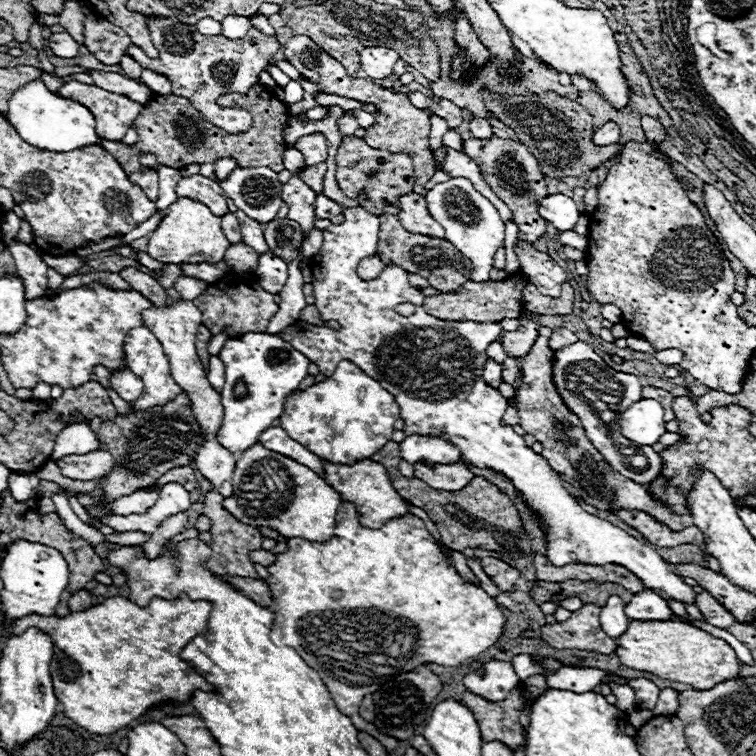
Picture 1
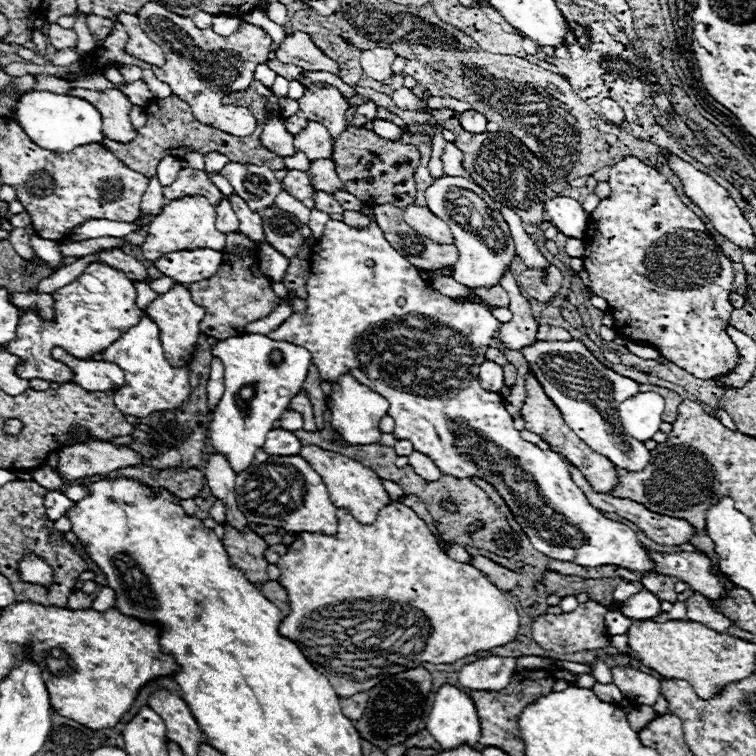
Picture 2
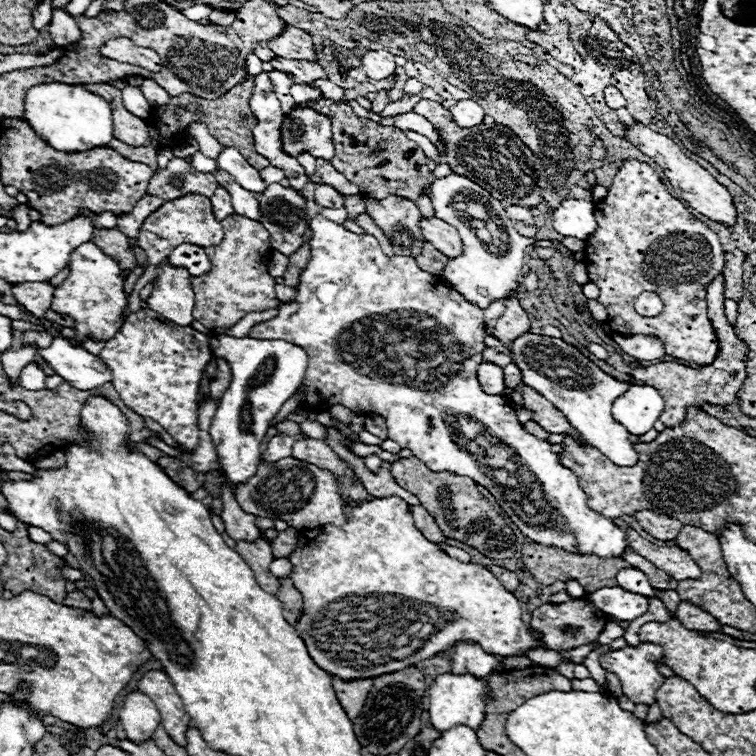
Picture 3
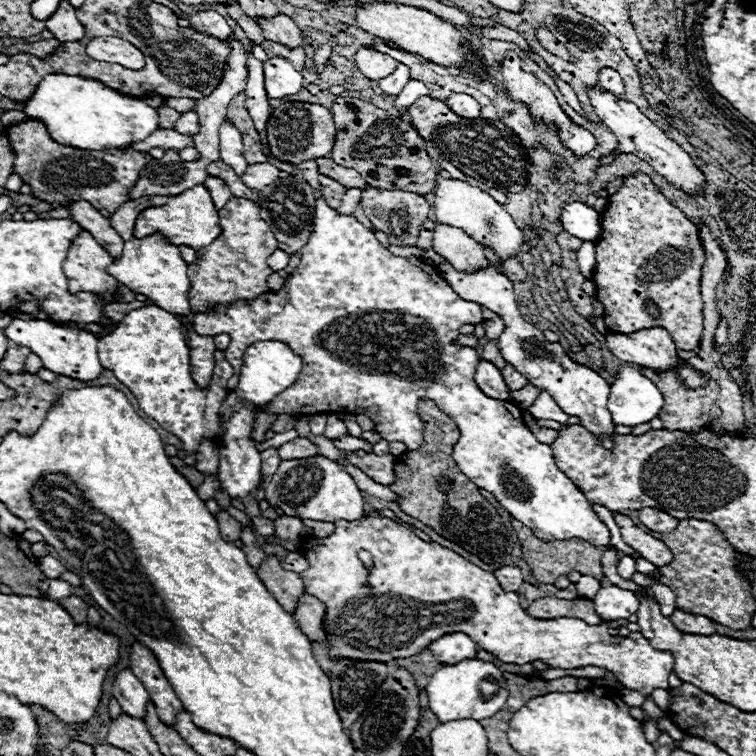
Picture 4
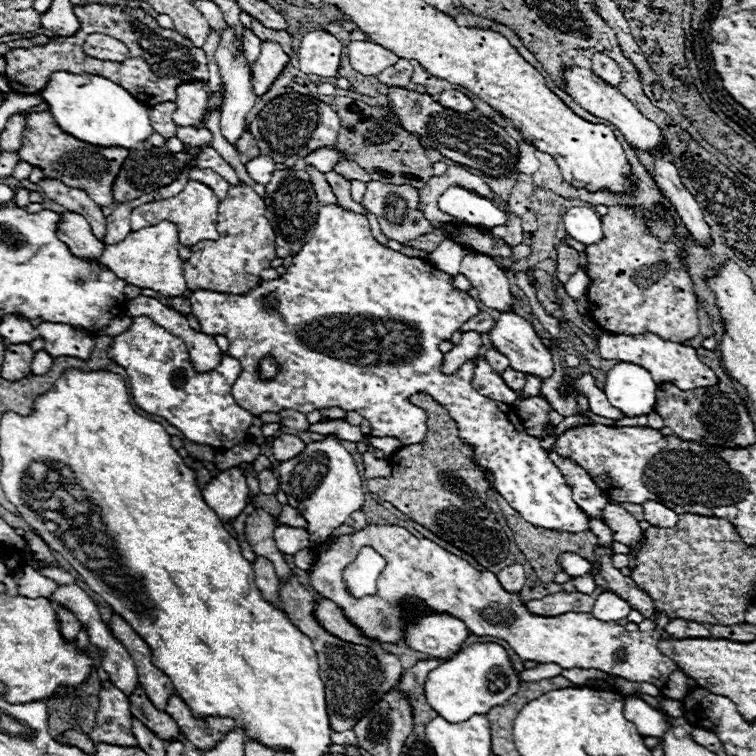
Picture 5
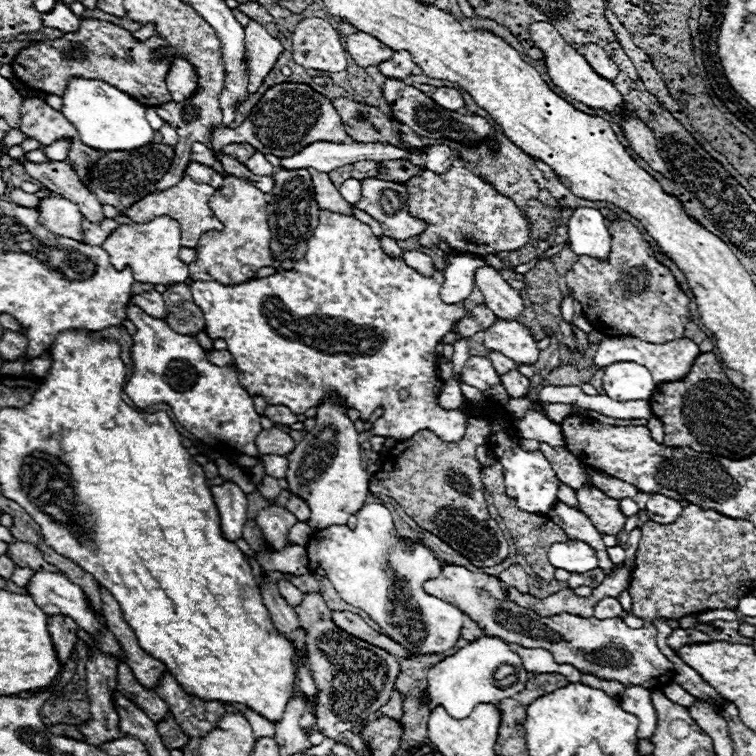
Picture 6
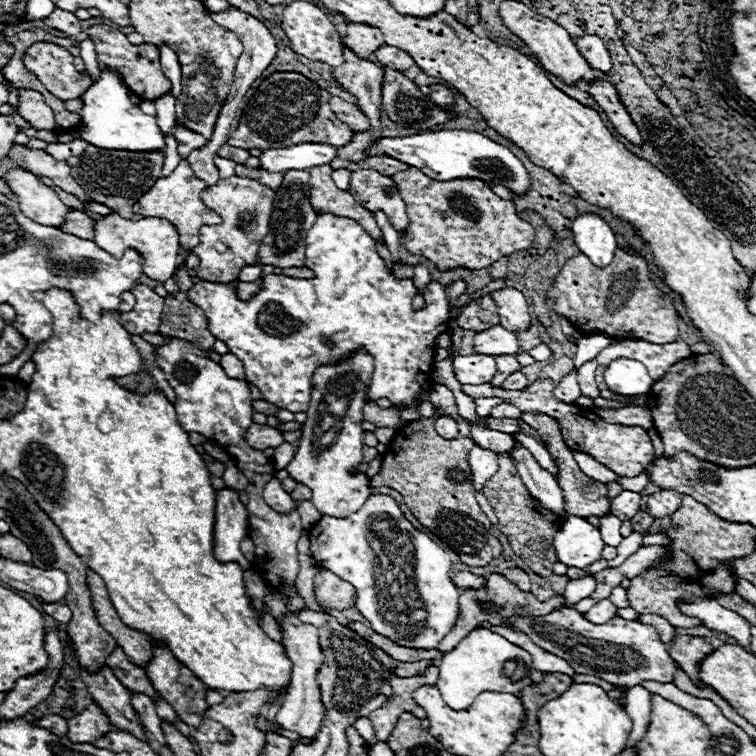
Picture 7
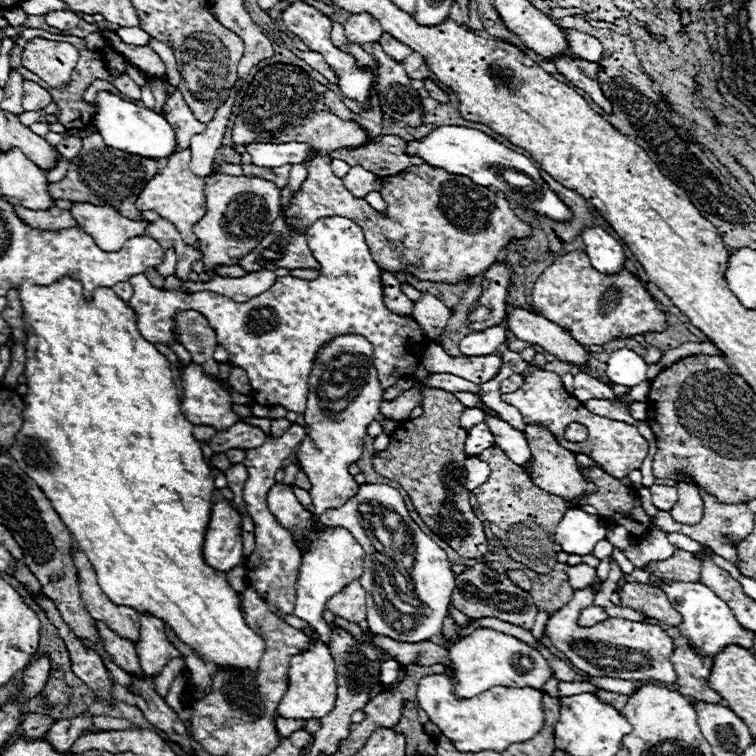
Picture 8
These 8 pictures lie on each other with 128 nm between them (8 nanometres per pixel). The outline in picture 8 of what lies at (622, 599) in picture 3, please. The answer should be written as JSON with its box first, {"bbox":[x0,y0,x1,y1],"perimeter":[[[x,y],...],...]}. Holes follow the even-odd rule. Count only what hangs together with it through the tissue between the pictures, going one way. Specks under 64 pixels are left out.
{"bbox":[580,606,608,626],"perimeter":[[[588,606],[580,614],[580,626],[594,626],[598,622],[604,622],[606,618],[608,618],[608,614],[602,606]]]}

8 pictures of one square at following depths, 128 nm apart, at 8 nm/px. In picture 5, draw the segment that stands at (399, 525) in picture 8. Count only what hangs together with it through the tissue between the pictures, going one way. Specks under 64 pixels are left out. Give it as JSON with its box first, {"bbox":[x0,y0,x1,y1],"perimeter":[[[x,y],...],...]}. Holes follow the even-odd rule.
{"bbox":[344,546,470,658],"perimeter":[[[364,546],[358,558],[344,570],[344,580],[354,596],[376,594],[376,580],[384,570],[384,558],[370,546]],[[448,614],[420,616],[406,632],[406,644],[412,650],[424,652],[436,658],[452,658],[462,650],[464,640],[470,636],[462,620]]]}

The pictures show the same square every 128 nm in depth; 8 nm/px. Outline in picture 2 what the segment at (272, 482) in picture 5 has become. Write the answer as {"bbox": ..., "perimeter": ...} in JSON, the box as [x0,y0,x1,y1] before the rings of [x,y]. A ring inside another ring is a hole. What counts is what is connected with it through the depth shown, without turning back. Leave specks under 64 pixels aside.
{"bbox":[262,428,302,456],"perimeter":[[[278,428],[278,430],[268,432],[262,448],[264,448],[264,452],[276,454],[276,456],[298,456],[302,444],[292,432]]]}

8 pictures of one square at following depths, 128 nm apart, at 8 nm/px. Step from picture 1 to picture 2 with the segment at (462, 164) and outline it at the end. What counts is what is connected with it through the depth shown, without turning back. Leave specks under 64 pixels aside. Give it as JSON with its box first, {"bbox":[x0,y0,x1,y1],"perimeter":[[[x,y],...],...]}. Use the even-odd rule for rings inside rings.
{"bbox":[442,142,552,270],"perimeter":[[[446,142],[444,154],[442,154],[444,174],[448,174],[448,176],[468,176],[468,170],[464,170],[464,166],[462,166],[462,158],[464,158],[464,154],[452,142]],[[498,206],[498,212],[504,216],[504,220],[508,222],[510,226],[510,236],[516,244],[516,254],[520,256],[520,260],[526,264],[526,268],[530,270],[546,270],[548,266],[552,266],[544,256],[542,252],[538,250],[538,246],[534,244],[534,240],[524,232],[524,224],[520,220],[520,216],[510,210],[510,208],[504,208],[504,206]]]}

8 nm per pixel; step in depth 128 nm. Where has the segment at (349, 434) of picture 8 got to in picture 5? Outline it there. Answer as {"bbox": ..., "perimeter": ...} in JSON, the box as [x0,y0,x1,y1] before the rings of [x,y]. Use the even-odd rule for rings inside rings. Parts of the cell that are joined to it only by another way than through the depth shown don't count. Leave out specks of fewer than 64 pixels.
{"bbox":[278,436,364,542],"perimeter":[[[326,436],[322,442],[312,442],[306,446],[302,454],[288,462],[278,464],[278,480],[280,490],[288,496],[288,506],[296,508],[306,522],[312,526],[312,542],[324,542],[330,532],[346,522],[346,518],[362,510],[364,492],[362,478],[356,470],[352,456],[340,444],[336,436]]]}

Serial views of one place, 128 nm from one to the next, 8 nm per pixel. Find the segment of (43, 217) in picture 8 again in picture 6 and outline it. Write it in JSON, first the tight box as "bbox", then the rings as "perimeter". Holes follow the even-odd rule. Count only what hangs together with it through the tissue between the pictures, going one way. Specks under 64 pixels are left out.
{"bbox":[82,218,122,244],"perimeter":[[[86,218],[82,220],[82,228],[84,228],[84,234],[86,234],[86,242],[88,244],[104,244],[104,240],[116,230],[116,228],[120,228],[122,224],[118,222],[118,220],[114,220],[114,218],[104,218],[102,222],[98,222],[98,224],[92,224],[92,222],[88,222]]]}

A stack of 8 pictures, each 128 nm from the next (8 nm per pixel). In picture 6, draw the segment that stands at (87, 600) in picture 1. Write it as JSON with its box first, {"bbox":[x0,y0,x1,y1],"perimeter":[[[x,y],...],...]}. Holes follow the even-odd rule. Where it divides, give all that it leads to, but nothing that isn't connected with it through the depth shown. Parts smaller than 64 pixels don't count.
{"bbox":[48,614,78,664],"perimeter":[[[58,614],[58,616],[50,616],[48,630],[50,630],[50,636],[52,636],[60,662],[66,664],[66,660],[74,648],[74,642],[78,640],[78,624],[72,618]]]}

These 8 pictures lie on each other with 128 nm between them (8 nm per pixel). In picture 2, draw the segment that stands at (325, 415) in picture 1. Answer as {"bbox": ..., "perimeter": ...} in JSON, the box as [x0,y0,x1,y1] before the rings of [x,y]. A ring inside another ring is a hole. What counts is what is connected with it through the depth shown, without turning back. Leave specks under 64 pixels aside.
{"bbox":[280,374,390,446],"perimeter":[[[344,374],[332,384],[332,394],[326,400],[326,408],[330,410],[332,430],[340,434],[344,444],[358,446],[358,444],[378,444],[382,436],[378,424],[380,424],[380,418],[388,416],[390,404],[380,394],[360,384],[352,374]],[[286,410],[286,412],[280,416],[280,422],[282,422],[282,428],[284,428],[284,430],[290,430],[290,432],[302,430],[302,426],[304,426],[302,414],[300,414],[300,412],[294,412],[294,410]]]}

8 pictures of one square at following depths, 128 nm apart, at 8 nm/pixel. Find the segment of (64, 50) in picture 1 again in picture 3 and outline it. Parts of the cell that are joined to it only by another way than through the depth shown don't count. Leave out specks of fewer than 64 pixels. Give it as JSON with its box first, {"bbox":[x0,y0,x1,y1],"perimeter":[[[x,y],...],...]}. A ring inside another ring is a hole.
{"bbox":[46,10,82,46],"perimeter":[[[54,10],[50,24],[46,26],[46,30],[52,36],[52,42],[56,46],[66,46],[66,44],[74,44],[82,38],[82,32],[76,24],[76,20],[66,12],[66,10]]]}

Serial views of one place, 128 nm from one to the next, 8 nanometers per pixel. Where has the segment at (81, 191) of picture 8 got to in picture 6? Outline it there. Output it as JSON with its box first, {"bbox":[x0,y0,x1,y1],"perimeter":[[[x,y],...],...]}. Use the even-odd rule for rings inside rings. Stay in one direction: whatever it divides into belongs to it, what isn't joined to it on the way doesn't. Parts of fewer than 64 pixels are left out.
{"bbox":[88,144,174,210],"perimeter":[[[146,144],[134,150],[118,150],[106,152],[94,166],[92,166],[92,182],[88,184],[90,192],[98,196],[102,204],[110,204],[118,210],[132,206],[136,200],[148,196],[154,190],[154,184],[162,180],[164,172],[170,170],[174,160],[174,148],[166,144]]]}

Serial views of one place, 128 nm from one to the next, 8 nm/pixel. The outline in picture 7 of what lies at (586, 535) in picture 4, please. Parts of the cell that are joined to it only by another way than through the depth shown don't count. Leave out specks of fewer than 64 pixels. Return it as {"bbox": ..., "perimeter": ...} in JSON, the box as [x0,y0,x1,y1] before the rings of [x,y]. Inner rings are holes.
{"bbox":[188,214,458,440],"perimeter":[[[320,214],[314,228],[308,230],[305,243],[304,266],[314,272],[314,278],[310,280],[268,274],[262,282],[262,288],[250,300],[238,298],[236,282],[222,284],[200,280],[188,292],[188,298],[204,310],[214,338],[226,342],[228,350],[238,356],[238,360],[242,360],[246,380],[262,392],[266,402],[294,414],[306,412],[312,398],[312,376],[316,368],[324,364],[336,364],[336,360],[356,352],[356,348],[364,348],[374,358],[374,374],[366,392],[368,402],[388,398],[396,408],[400,408],[404,424],[422,418],[418,414],[418,406],[422,402],[414,404],[414,400],[418,400],[418,394],[426,384],[432,384],[436,338],[448,330],[450,322],[450,308],[444,296],[444,288],[438,282],[426,284],[422,290],[424,308],[414,310],[412,298],[420,294],[420,290],[414,286],[412,278],[396,278],[378,256],[372,236],[350,218]],[[442,416],[442,418],[438,418],[436,422],[434,422],[434,428],[436,428],[436,432],[440,432],[440,436],[444,436],[446,440],[454,440],[456,436],[458,436],[458,426],[456,426],[456,420],[452,420],[452,418],[448,418],[448,416]]]}

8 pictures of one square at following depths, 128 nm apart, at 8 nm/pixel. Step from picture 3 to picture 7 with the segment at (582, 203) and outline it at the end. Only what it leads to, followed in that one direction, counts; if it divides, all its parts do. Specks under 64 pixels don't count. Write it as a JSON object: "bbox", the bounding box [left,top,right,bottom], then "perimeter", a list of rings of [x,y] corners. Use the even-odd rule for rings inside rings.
{"bbox":[572,214,616,268],"perimeter":[[[580,214],[572,222],[572,238],[582,254],[598,268],[606,268],[616,252],[616,236],[598,214]]]}

